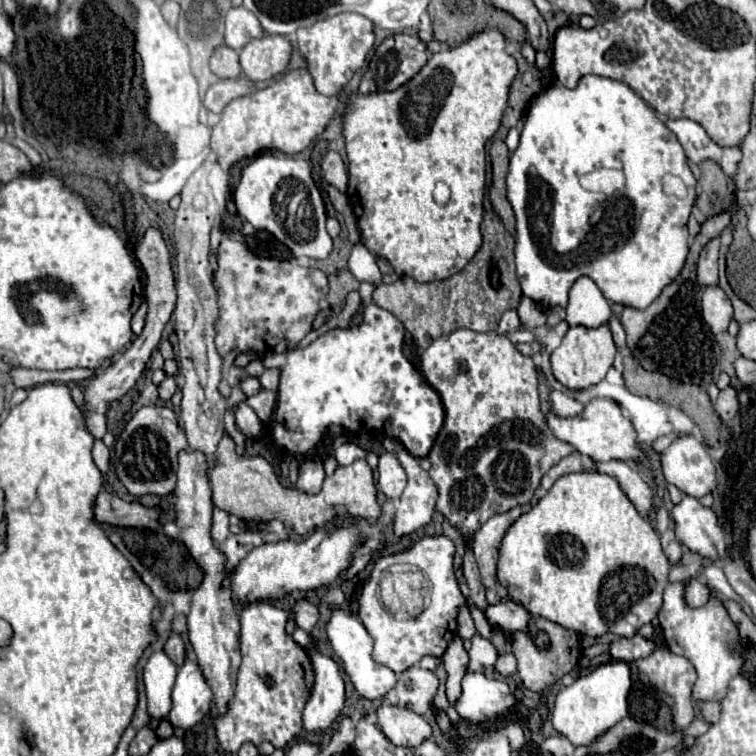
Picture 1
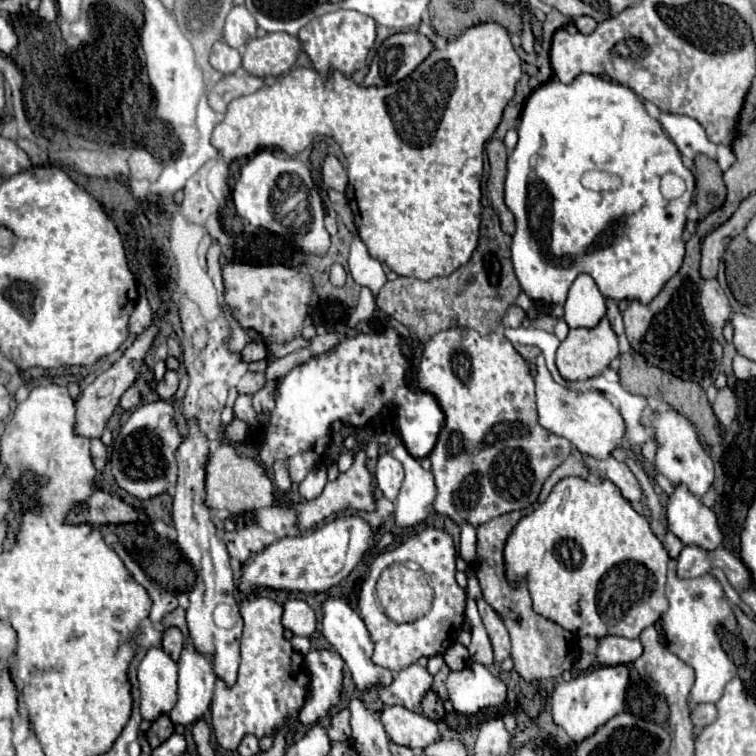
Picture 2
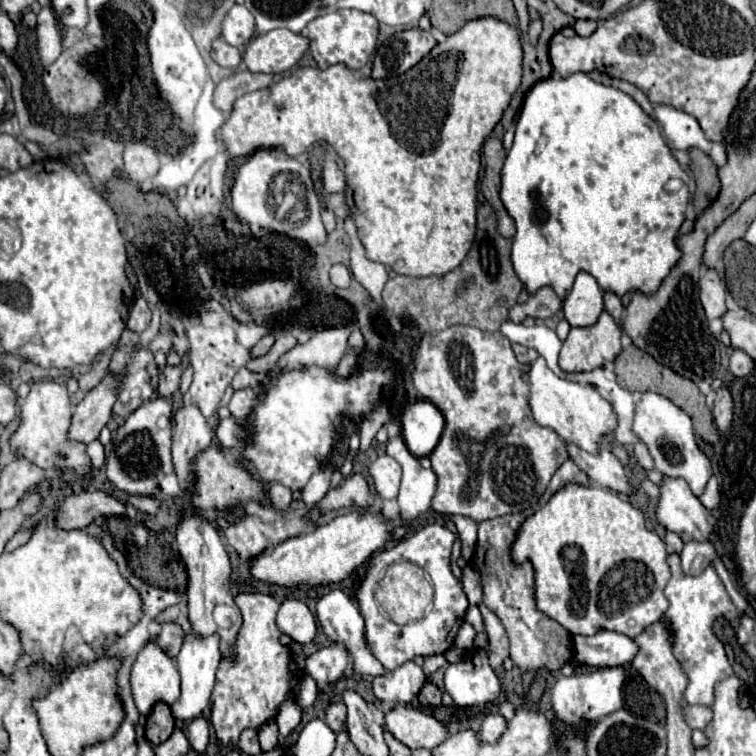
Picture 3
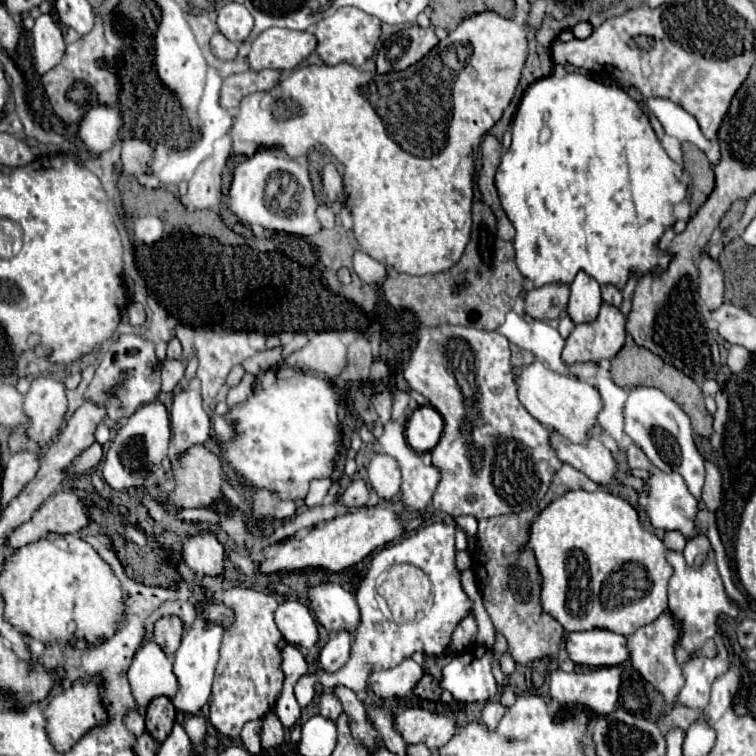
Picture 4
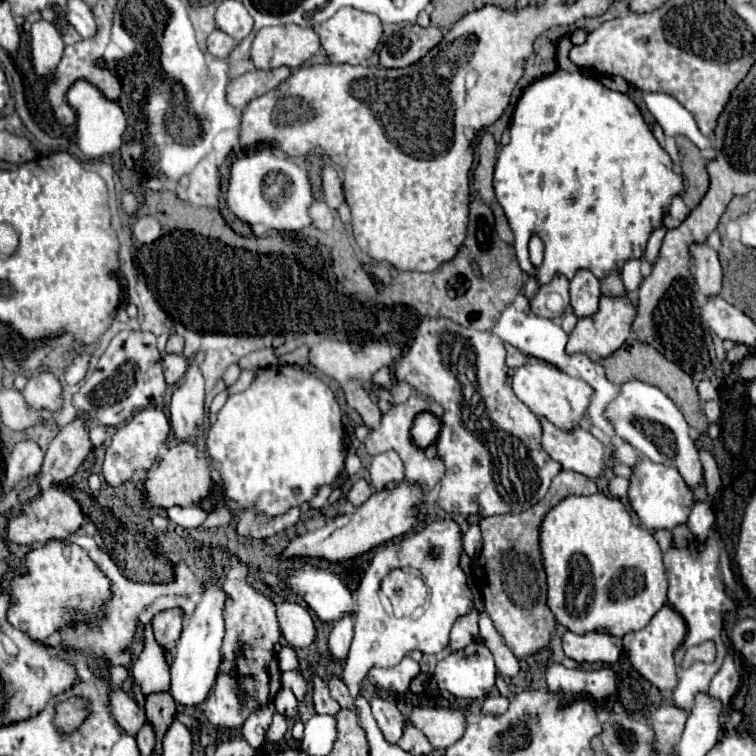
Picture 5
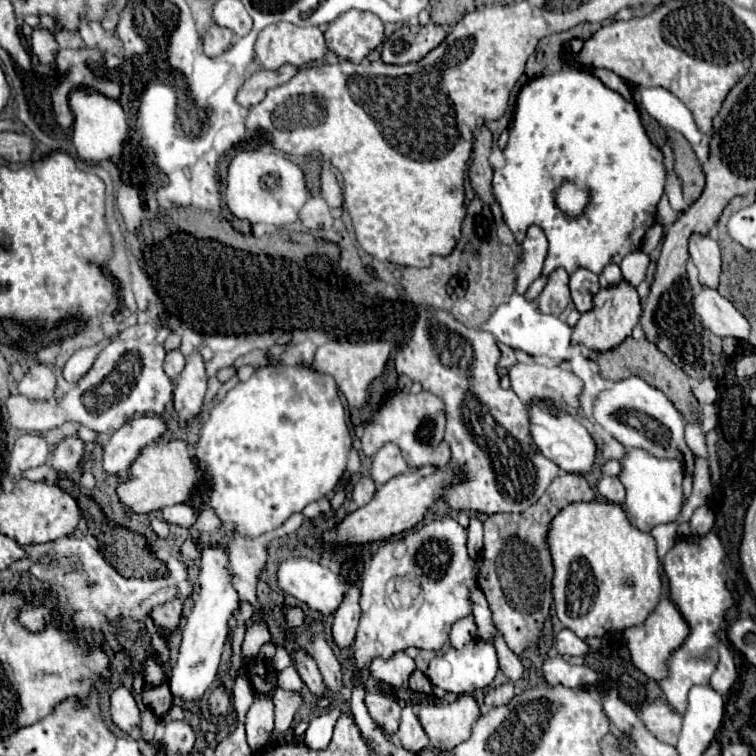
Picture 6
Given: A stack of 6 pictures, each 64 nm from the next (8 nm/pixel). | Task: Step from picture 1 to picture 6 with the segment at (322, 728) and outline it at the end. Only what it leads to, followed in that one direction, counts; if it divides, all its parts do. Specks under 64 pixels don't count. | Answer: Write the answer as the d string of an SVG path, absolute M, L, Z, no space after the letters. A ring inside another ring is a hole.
M352 584L346 592L346 598L342 606L334 614L334 624L332 624L332 640L340 650L346 650L354 642L358 618L360 618L360 606L358 606L360 590L356 584Z

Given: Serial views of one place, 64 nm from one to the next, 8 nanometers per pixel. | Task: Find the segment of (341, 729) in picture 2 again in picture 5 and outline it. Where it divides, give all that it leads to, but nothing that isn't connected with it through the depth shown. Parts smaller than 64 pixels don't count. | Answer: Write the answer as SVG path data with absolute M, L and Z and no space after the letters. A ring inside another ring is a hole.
M320 676L312 678L312 690L314 690L314 706L318 714L330 714L336 716L340 710L340 704L330 696L328 686L324 684L324 680Z

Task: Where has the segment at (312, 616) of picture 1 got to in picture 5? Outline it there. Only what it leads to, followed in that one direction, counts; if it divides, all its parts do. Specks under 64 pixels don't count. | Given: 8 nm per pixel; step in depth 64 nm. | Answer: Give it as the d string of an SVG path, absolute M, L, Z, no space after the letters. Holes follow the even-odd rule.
M282 602L276 610L282 636L294 648L308 648L316 640L316 628L310 612L296 602Z

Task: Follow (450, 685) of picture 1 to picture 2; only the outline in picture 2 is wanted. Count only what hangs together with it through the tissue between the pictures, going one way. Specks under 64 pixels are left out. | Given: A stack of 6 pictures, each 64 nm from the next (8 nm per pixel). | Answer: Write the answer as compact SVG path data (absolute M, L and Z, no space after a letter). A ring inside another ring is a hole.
M454 642L444 652L444 660L446 660L446 664L448 664L450 670L458 672L460 668L464 668L464 664L468 664L468 650L466 650L466 646L462 646L460 642Z

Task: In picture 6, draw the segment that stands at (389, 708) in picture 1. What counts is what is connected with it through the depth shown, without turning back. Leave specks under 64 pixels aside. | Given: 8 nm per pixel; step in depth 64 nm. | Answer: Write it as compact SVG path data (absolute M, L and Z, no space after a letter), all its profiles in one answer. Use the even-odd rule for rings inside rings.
M464 694L452 704L422 706L418 720L436 750L452 750L470 736L472 724L480 716L480 706L474 696Z

